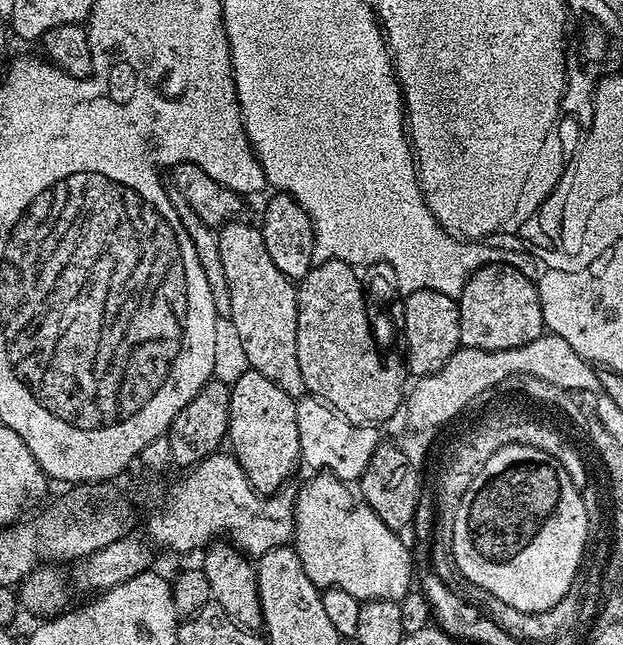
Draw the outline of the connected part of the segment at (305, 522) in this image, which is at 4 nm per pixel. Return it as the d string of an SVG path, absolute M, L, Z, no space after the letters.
M318 472L314 478L310 479L301 489L298 488L295 500L295 530L293 532L292 546L296 549L296 553L303 562L303 570L306 576L310 578L317 588L323 590L325 588L336 588L346 591L348 594L353 594L362 602L365 600L395 600L400 601L407 592L411 591L411 582L414 582L414 572L412 576L412 556L404 544L404 539L399 533L390 530L388 526L376 514L367 503L357 496L357 493L345 481L338 479L332 473Z

